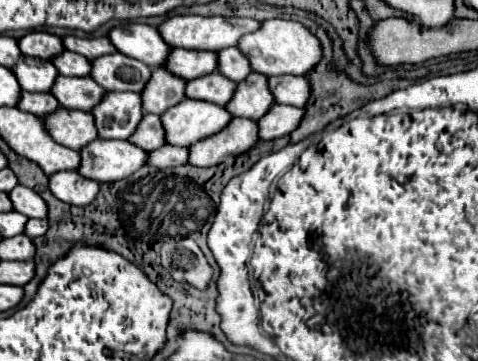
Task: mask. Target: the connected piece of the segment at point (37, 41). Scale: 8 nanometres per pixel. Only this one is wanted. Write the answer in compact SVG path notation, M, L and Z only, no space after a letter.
M29 32L19 40L19 46L23 48L25 56L35 56L43 60L53 60L55 56L65 52L63 38L49 32Z

